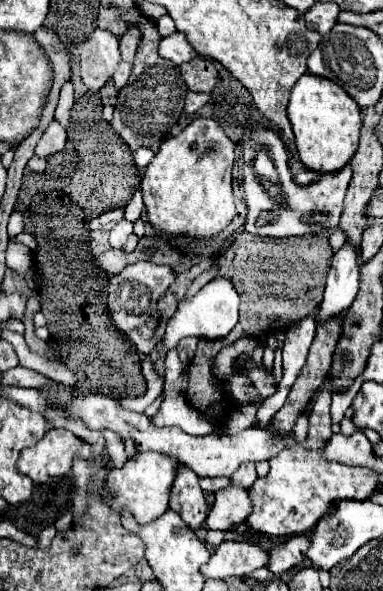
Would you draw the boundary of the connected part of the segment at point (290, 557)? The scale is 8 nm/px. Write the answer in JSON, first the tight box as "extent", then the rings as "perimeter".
{"extent":[267,536,307,574],"perimeter":[[[291,536],[287,542],[277,544],[273,550],[269,550],[267,568],[273,574],[283,574],[293,566],[301,564],[305,560],[305,552],[307,552],[307,536]]]}

